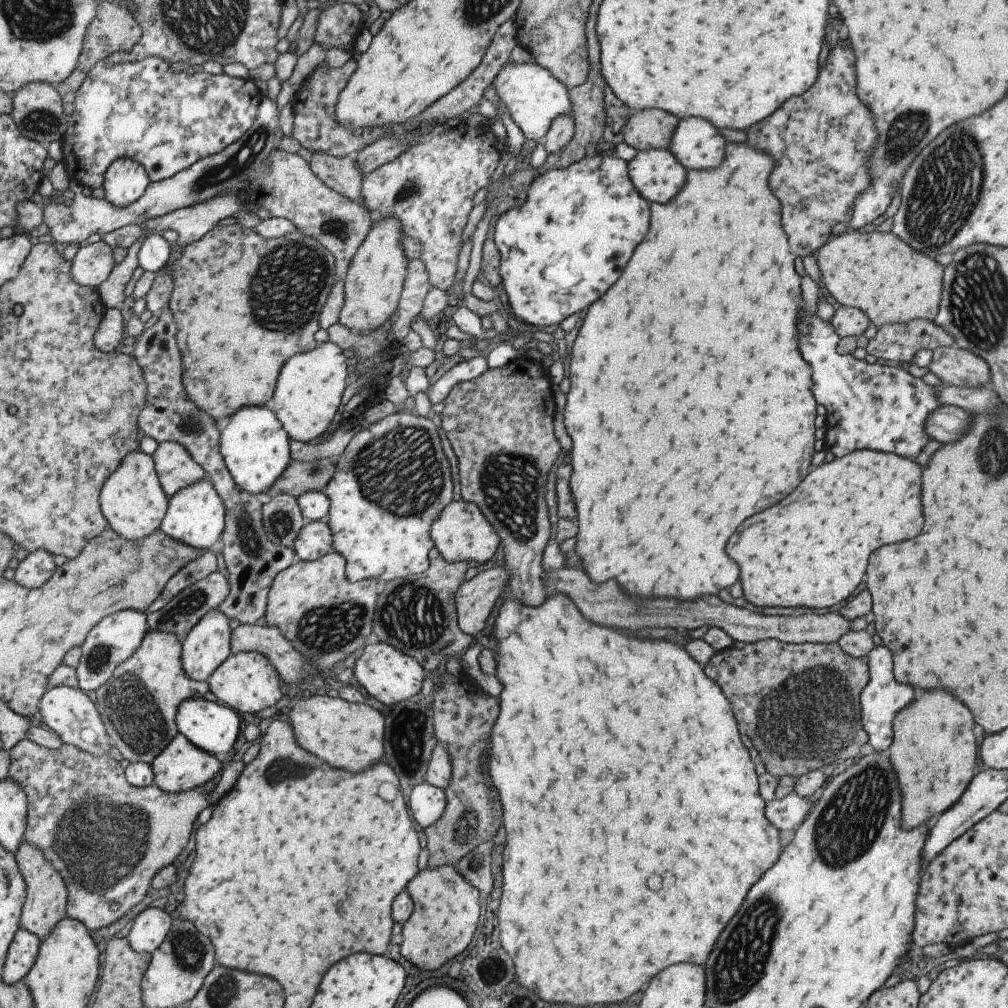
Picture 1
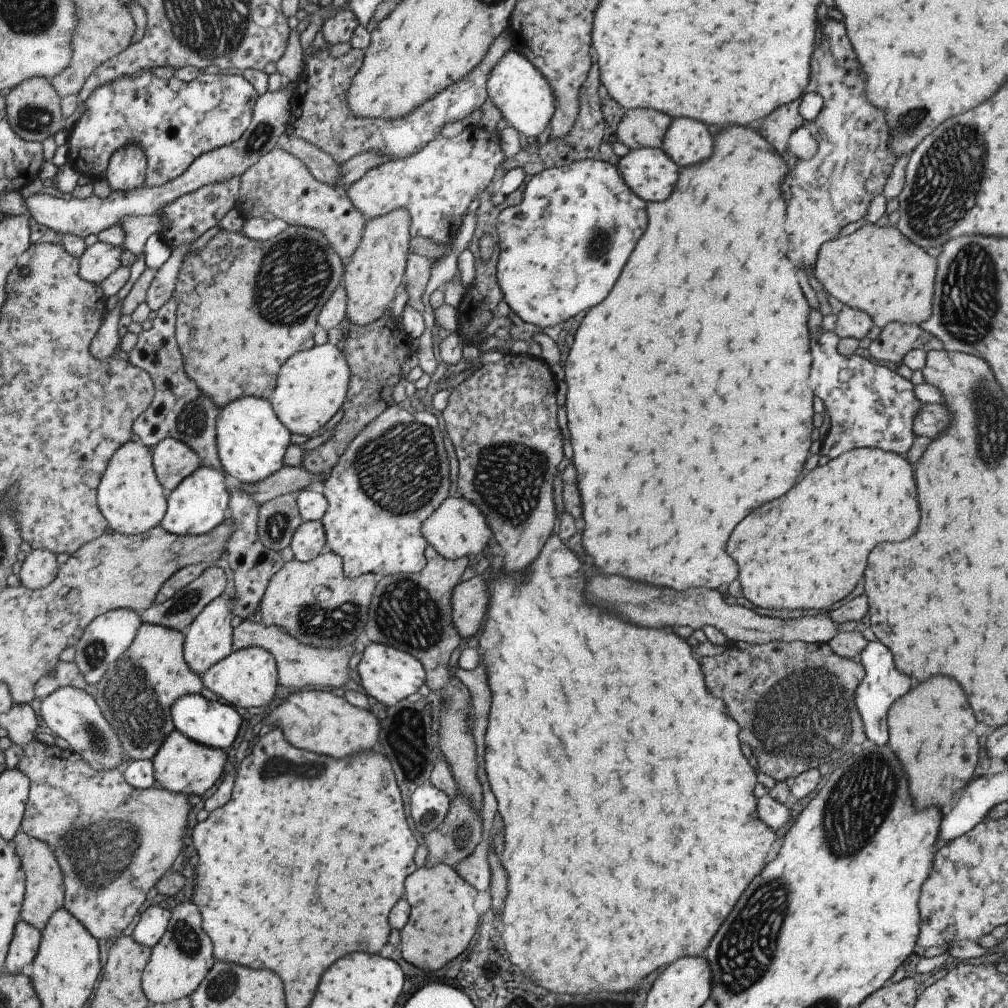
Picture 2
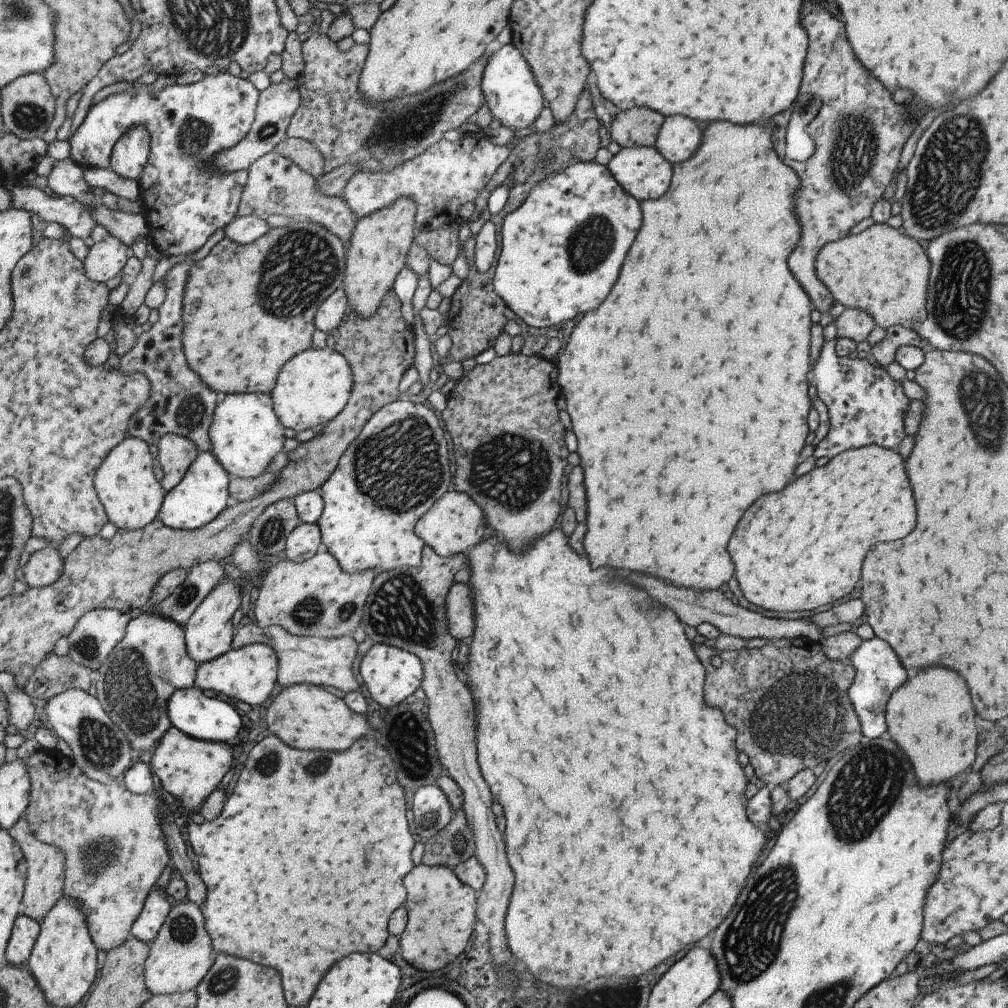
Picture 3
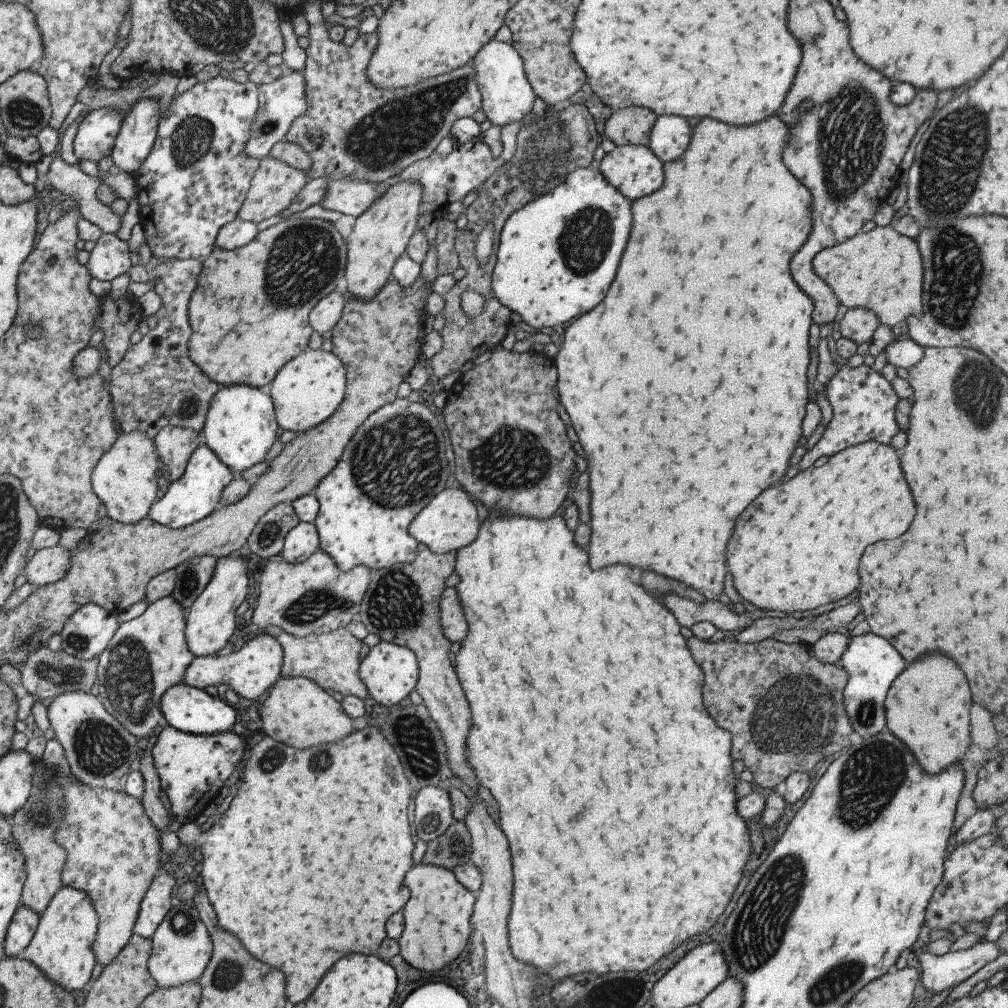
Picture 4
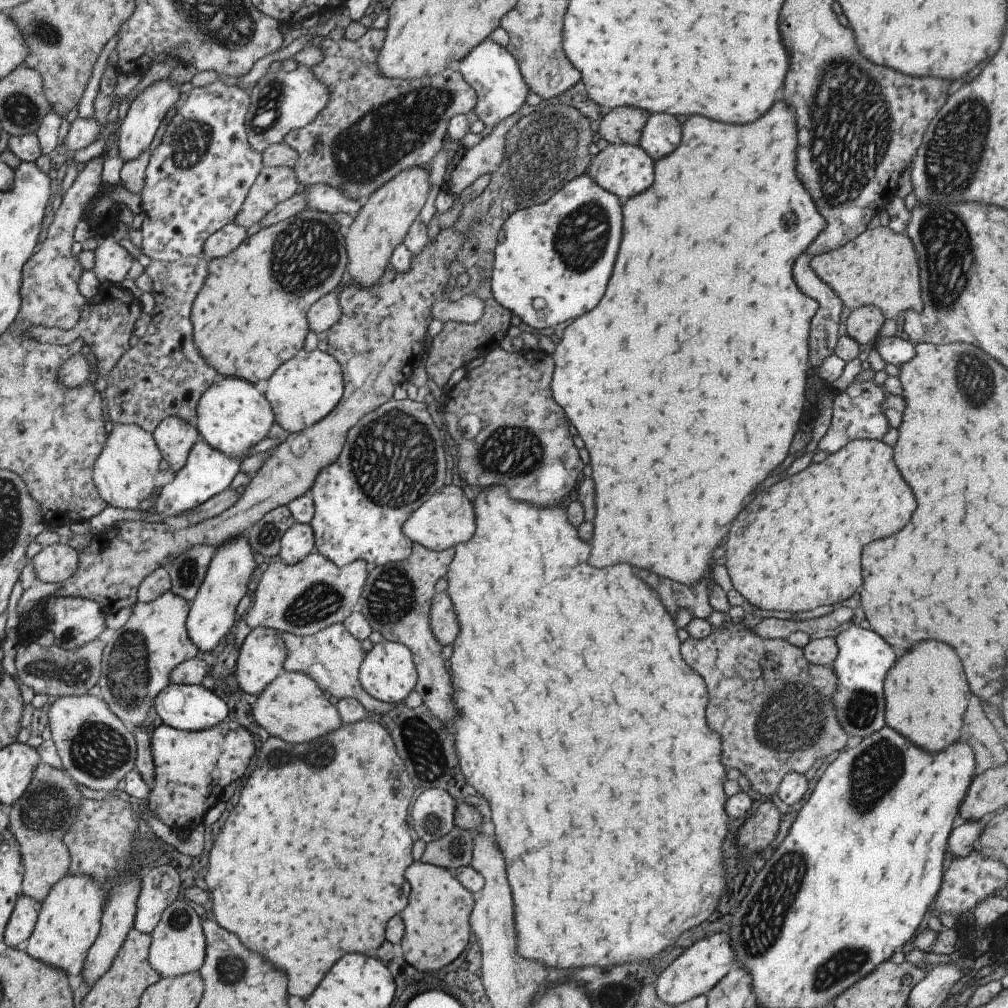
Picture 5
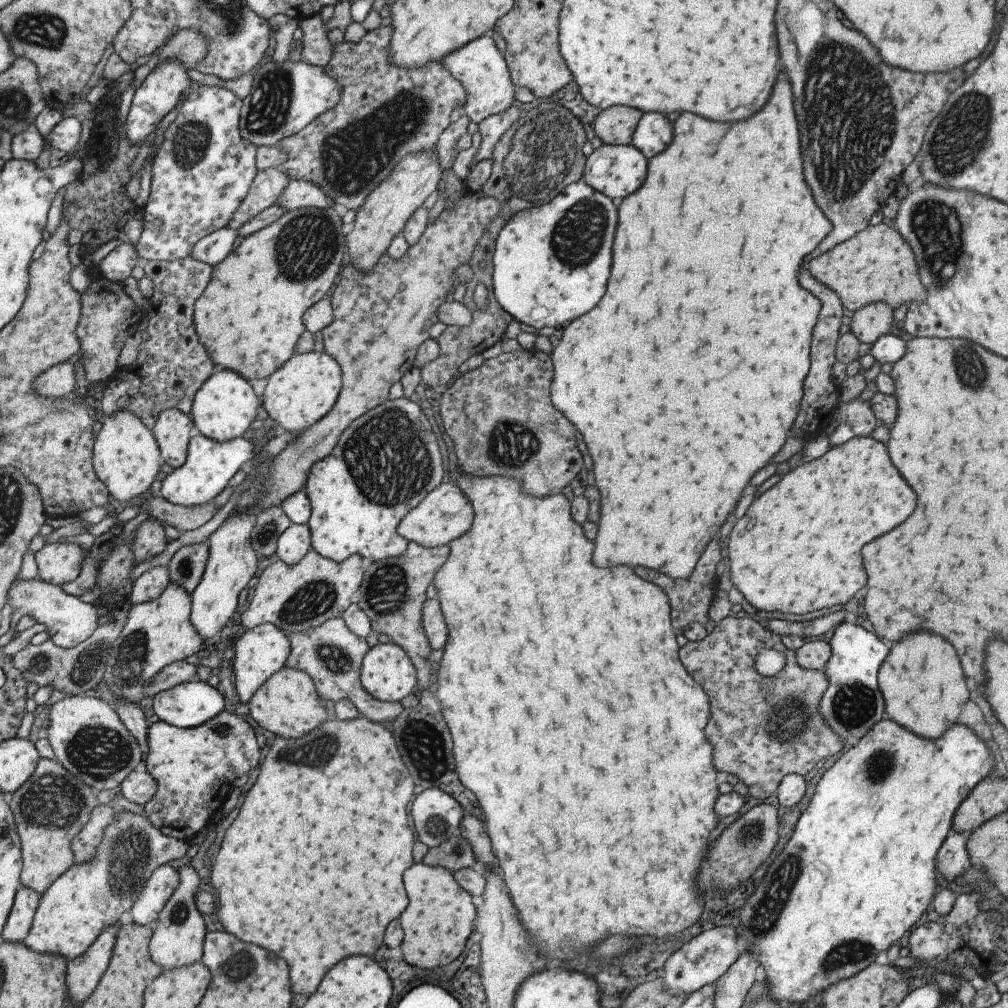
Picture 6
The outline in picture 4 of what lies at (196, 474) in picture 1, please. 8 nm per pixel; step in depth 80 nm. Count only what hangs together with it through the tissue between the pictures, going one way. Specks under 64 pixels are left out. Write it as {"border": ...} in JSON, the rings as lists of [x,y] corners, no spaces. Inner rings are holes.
{"border":[[[165,426],[154,438],[153,444],[157,457],[169,474],[167,480],[160,483],[156,492],[157,499],[167,490],[166,483],[171,484],[181,478],[191,452],[203,442],[200,434],[191,432],[189,428],[179,426]]]}

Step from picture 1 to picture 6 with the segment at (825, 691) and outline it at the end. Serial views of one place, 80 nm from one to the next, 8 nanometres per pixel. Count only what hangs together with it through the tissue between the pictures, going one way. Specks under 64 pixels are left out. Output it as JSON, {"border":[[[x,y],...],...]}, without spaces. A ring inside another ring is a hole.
{"border":[[[730,614],[719,620],[711,633],[703,640],[689,641],[679,648],[679,660],[689,676],[701,684],[709,698],[709,722],[705,726],[705,738],[713,746],[713,758],[717,772],[729,772],[737,777],[747,788],[748,796],[765,800],[776,794],[779,782],[788,774],[806,776],[817,760],[841,751],[843,741],[819,716],[819,702],[829,682],[822,671],[801,668],[795,659],[795,651],[786,648],[780,638],[762,628],[747,616]],[[775,650],[785,658],[785,666],[774,676],[764,677],[754,668],[754,660],[759,652]]]}

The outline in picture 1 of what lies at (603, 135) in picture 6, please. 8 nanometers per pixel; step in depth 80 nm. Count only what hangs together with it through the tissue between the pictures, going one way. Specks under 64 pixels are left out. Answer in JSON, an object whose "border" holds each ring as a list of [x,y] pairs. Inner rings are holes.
{"border":[[[636,109],[627,117],[626,123],[622,126],[622,139],[625,144],[628,144],[636,151],[651,147],[654,149],[667,149],[675,124],[677,124],[677,118],[667,114],[667,112]]]}

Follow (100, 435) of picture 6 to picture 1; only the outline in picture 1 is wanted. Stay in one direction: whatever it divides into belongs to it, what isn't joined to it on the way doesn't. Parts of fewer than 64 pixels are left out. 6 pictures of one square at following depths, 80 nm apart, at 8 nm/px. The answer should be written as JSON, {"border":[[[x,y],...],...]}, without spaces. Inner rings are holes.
{"border":[[[140,449],[128,452],[116,468],[105,479],[98,494],[100,511],[105,517],[107,528],[122,539],[137,541],[159,528],[166,511],[168,496],[159,484],[151,455]]]}

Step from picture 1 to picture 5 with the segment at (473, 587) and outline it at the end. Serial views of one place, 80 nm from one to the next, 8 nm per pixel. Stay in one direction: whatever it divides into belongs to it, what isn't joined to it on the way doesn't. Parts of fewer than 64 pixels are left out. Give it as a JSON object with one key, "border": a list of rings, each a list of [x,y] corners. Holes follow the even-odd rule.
{"border":[[[445,592],[433,595],[431,612],[429,612],[429,628],[435,636],[435,640],[443,647],[451,644],[457,634],[457,622],[455,622],[451,602]]]}

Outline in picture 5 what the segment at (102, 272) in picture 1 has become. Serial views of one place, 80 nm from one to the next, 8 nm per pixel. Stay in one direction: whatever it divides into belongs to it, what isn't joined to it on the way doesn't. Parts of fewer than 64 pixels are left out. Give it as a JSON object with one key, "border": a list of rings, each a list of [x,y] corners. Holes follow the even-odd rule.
{"border":[[[111,233],[95,237],[97,246],[93,250],[93,274],[102,284],[119,286],[131,266],[130,254],[122,248]]]}

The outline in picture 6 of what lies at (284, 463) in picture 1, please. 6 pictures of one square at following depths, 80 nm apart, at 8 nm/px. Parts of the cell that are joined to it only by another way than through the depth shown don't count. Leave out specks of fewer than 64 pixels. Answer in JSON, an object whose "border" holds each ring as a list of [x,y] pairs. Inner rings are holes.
{"border":[[[216,368],[213,374],[205,380],[205,384],[197,388],[189,417],[194,425],[194,432],[217,442],[227,442],[255,428],[255,425],[262,419],[256,415],[258,408],[262,409],[262,402],[258,401],[248,382],[231,370]]]}

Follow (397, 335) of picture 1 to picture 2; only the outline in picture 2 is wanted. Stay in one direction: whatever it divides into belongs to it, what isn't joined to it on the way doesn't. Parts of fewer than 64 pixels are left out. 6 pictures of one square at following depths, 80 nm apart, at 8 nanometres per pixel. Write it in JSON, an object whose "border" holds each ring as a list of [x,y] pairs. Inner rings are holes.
{"border":[[[409,253],[406,256],[406,267],[404,270],[403,282],[405,292],[409,297],[406,303],[418,313],[422,313],[423,304],[421,295],[426,287],[431,263],[426,257]]]}

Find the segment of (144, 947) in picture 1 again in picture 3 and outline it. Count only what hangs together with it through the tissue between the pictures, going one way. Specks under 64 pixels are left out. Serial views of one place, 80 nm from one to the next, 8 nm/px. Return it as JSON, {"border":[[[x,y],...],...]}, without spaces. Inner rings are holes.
{"border":[[[154,887],[149,892],[139,916],[130,929],[130,934],[135,939],[147,944],[155,940],[155,934],[159,932],[170,910],[169,904],[161,896],[163,891],[161,888]]]}

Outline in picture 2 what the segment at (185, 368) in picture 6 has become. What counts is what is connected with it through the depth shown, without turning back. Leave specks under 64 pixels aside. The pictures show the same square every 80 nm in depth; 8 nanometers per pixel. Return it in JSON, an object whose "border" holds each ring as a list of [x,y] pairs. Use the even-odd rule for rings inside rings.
{"border":[[[173,294],[165,304],[156,310],[155,319],[148,330],[142,330],[137,335],[135,346],[128,352],[126,362],[131,366],[143,369],[150,377],[154,386],[154,395],[149,406],[133,421],[131,430],[141,444],[146,447],[155,446],[160,440],[174,438],[184,442],[198,456],[199,464],[209,465],[210,467],[220,468],[220,462],[216,453],[215,446],[215,421],[218,417],[218,408],[216,404],[205,396],[184,371],[183,361],[180,354],[180,348],[176,343],[174,335],[174,326],[176,321],[177,301]]]}

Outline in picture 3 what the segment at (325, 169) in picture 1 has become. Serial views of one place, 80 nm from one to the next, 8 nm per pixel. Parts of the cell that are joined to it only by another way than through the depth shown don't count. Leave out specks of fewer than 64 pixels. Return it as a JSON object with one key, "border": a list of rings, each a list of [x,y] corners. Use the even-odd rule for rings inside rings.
{"border":[[[283,136],[273,151],[277,152],[279,156],[285,156],[287,160],[291,160],[297,168],[301,168],[303,172],[313,178],[321,178],[325,174],[321,154],[317,152],[317,148],[313,148],[305,140]]]}

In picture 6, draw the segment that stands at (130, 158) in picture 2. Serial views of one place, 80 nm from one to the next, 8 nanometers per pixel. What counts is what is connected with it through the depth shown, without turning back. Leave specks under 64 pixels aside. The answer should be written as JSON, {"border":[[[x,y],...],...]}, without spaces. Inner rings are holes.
{"border":[[[169,58],[159,62],[145,76],[145,80],[141,82],[139,88],[135,90],[129,111],[125,112],[125,140],[133,146],[133,144],[143,144],[145,138],[153,132],[157,124],[174,106],[180,102],[185,95],[185,90],[189,87],[191,80],[185,73],[184,66],[181,66],[179,60]]]}

